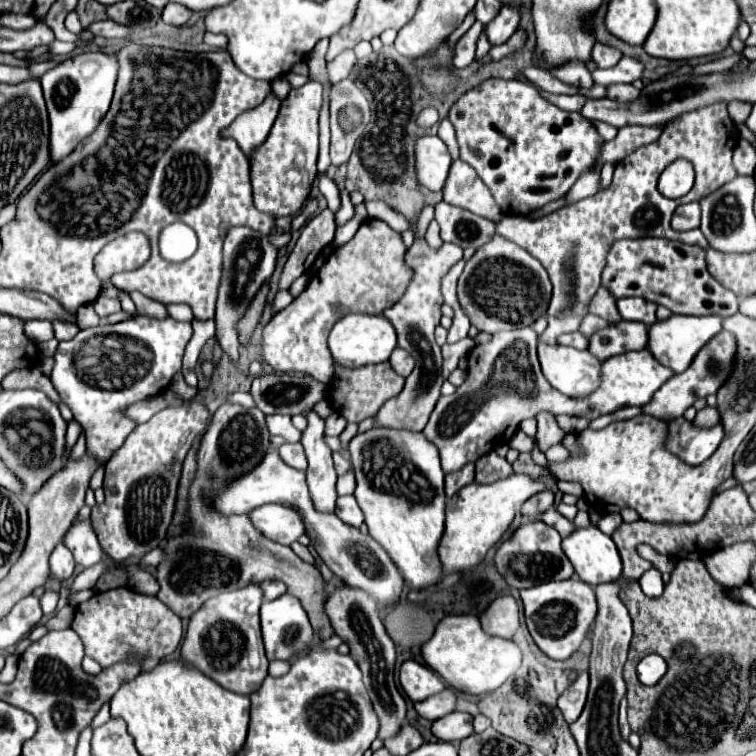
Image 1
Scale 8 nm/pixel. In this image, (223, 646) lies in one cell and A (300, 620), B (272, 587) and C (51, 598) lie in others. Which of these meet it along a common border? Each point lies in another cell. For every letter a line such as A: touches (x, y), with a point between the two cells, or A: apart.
A: touches (261, 633)
B: touches (262, 592)
C: apart

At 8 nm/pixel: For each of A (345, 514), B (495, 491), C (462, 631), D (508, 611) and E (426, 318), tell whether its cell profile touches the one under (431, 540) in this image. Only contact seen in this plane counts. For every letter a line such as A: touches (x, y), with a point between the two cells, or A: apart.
A: touches (359, 507)
B: touches (441, 538)
C: apart
D: apart
E: touches (397, 429)

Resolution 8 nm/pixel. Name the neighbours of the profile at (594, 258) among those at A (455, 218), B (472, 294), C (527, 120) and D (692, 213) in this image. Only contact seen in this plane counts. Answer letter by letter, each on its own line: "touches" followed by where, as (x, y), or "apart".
A: touches (472, 212)
B: touches (537, 260)
C: touches (489, 190)
D: touches (673, 213)

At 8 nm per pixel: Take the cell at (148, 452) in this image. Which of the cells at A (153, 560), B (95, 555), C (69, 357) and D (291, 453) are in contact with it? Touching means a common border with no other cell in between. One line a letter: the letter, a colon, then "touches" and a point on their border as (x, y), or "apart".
A: touches (151, 550)
B: touches (96, 536)
C: touches (121, 445)
D: apart

